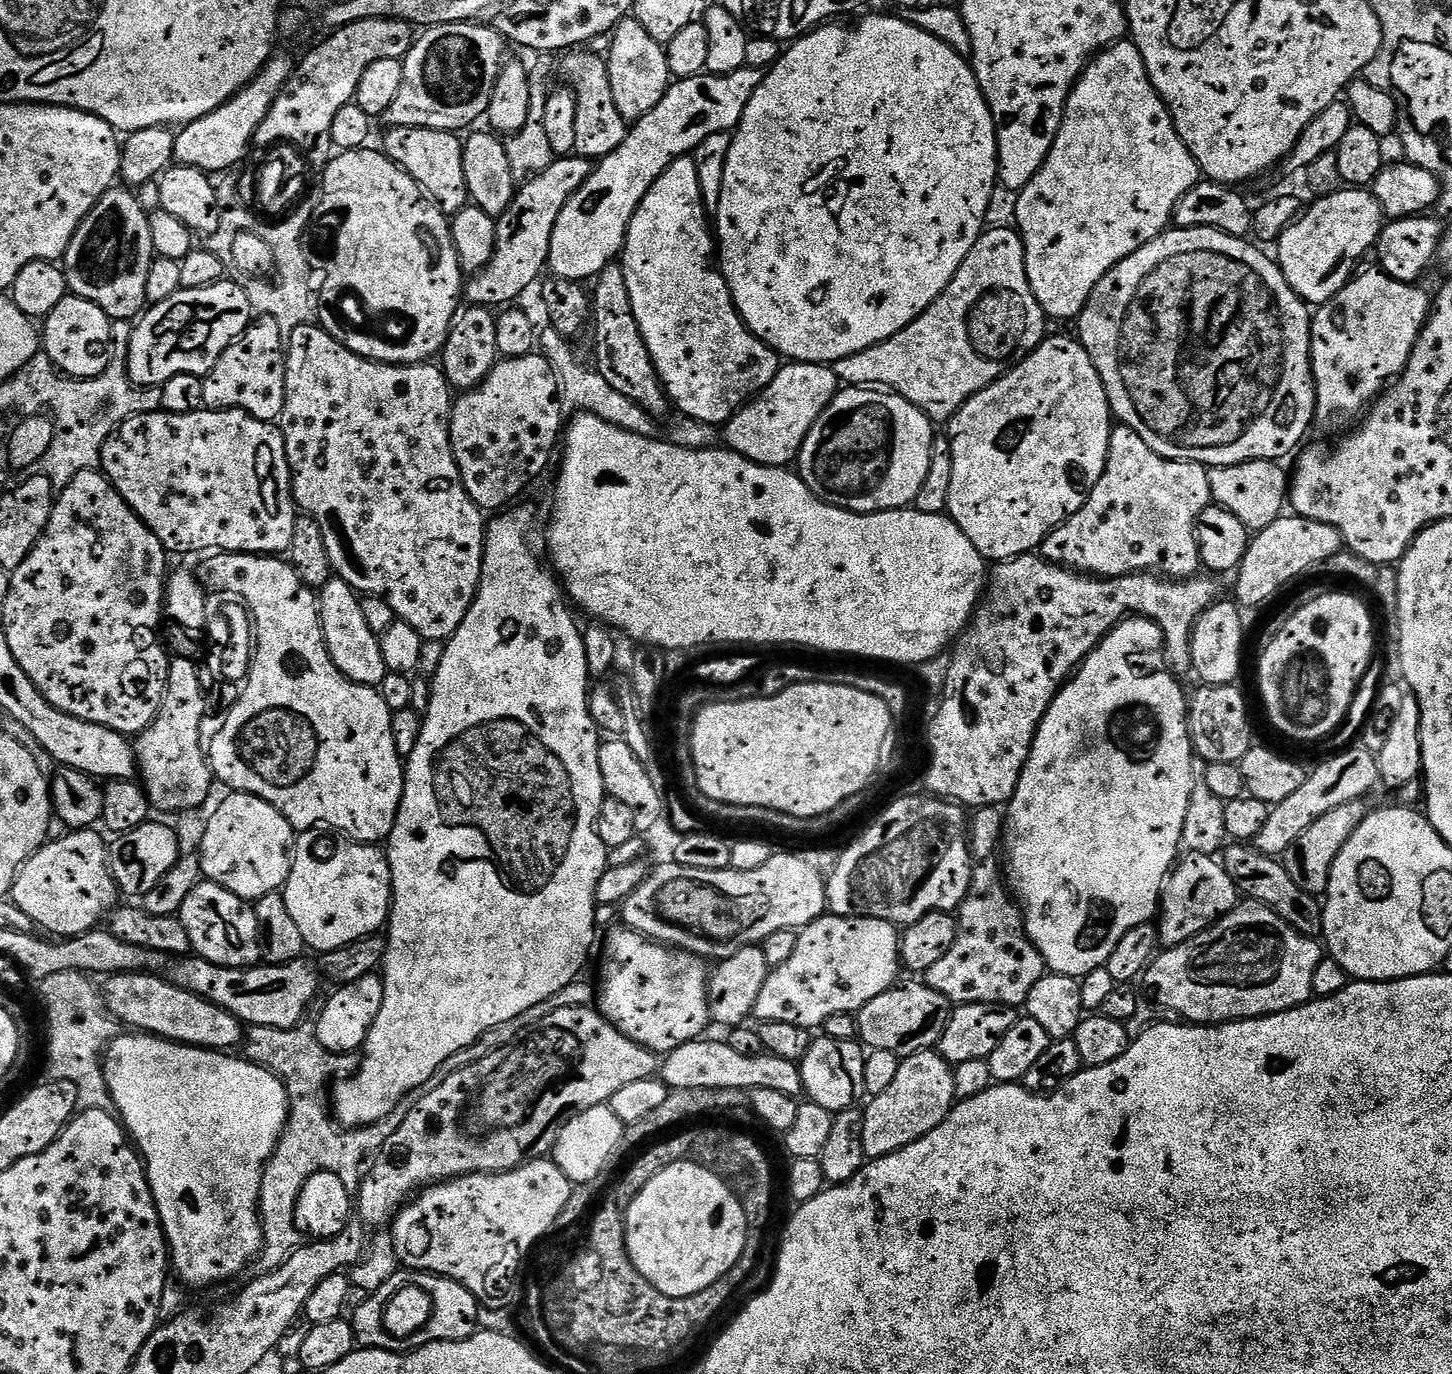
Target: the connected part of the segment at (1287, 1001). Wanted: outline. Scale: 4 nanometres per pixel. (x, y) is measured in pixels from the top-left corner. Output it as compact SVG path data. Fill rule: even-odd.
M1240 902L1232 911L1227 912L1223 918L1211 924L1204 932L1199 932L1194 938L1190 938L1184 944L1179 944L1177 948L1169 948L1161 951L1159 955L1153 959L1152 963L1144 969L1142 973L1142 981L1148 987L1148 992L1161 1004L1164 1008L1169 1008L1172 1012L1177 1012L1177 1017L1183 1018L1185 1021L1201 1026L1211 1026L1214 1024L1227 1024L1233 1020L1253 1020L1255 1016L1272 1016L1276 1012L1285 1012L1291 1008L1297 1008L1303 1004L1307 1004L1313 999L1314 993L1314 970L1318 970L1318 962L1322 958L1322 948L1313 937L1303 936L1301 932L1296 932L1291 926L1284 921L1278 914L1264 907L1262 904L1255 902Z

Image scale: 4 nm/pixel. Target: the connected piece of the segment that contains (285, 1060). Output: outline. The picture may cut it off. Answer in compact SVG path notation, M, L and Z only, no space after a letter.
M304 1027L257 1028L254 1032L257 1042L268 1045L265 1048L260 1044L247 1045L247 1055L254 1058L255 1063L263 1064L284 1081L290 1101L288 1124L262 1174L258 1207L264 1226L264 1247L258 1264L264 1270L282 1267L305 1243L304 1233L296 1229L296 1203L308 1179L319 1172L329 1172L338 1174L348 1189L359 1189L374 1166L376 1155L386 1142L390 1142L394 1130L402 1126L409 1109L407 1103L402 1103L377 1124L351 1130L341 1128L330 1111L328 1079L336 1072L336 1064L332 1061L335 1059L322 1046L315 1031Z

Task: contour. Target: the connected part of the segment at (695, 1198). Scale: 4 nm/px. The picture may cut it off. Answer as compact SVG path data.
M692 1158L654 1174L624 1214L626 1246L634 1271L649 1289L683 1300L714 1286L740 1261L748 1229L740 1197L722 1177Z

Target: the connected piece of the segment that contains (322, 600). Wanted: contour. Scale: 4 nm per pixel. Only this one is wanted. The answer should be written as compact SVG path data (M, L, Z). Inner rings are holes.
M330 578L318 592L318 607L320 610L320 625L324 641L328 647L334 666L340 673L356 684L364 684L367 688L379 689L388 675L388 667L382 658L380 638L377 633L366 626L366 618L362 615L361 597L345 580Z

